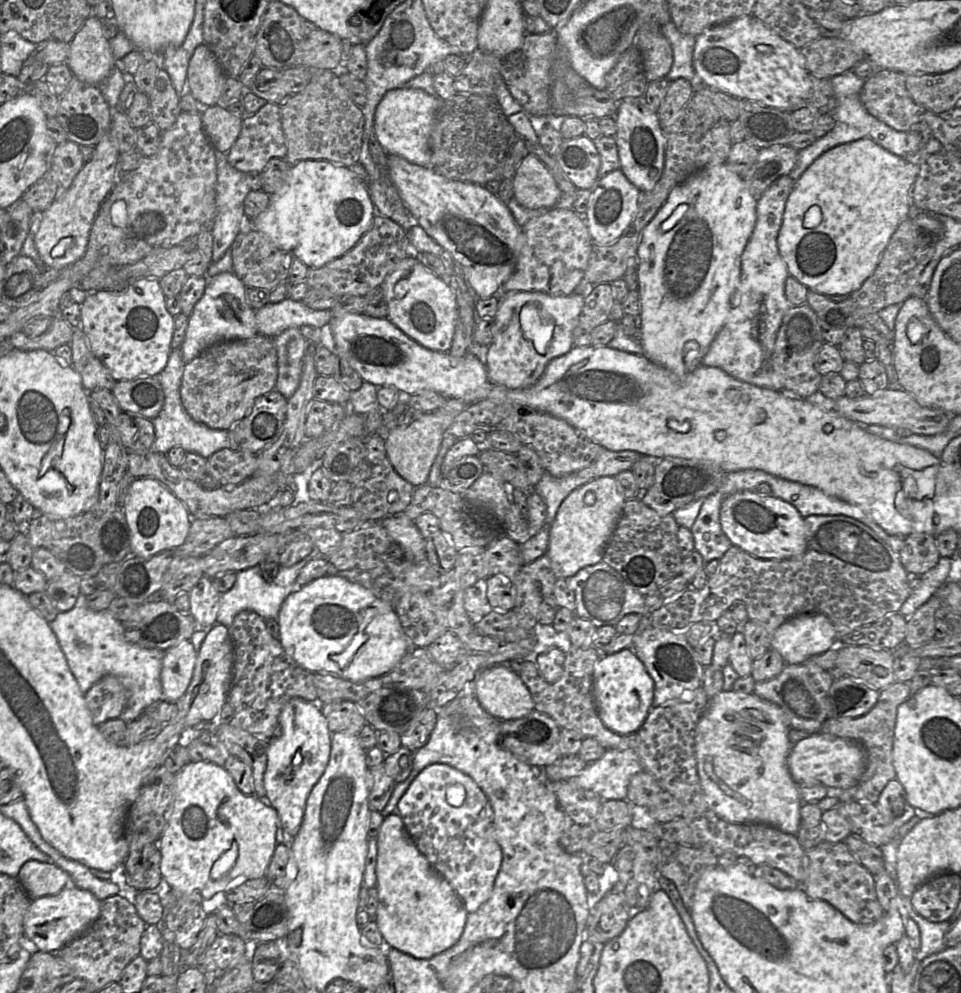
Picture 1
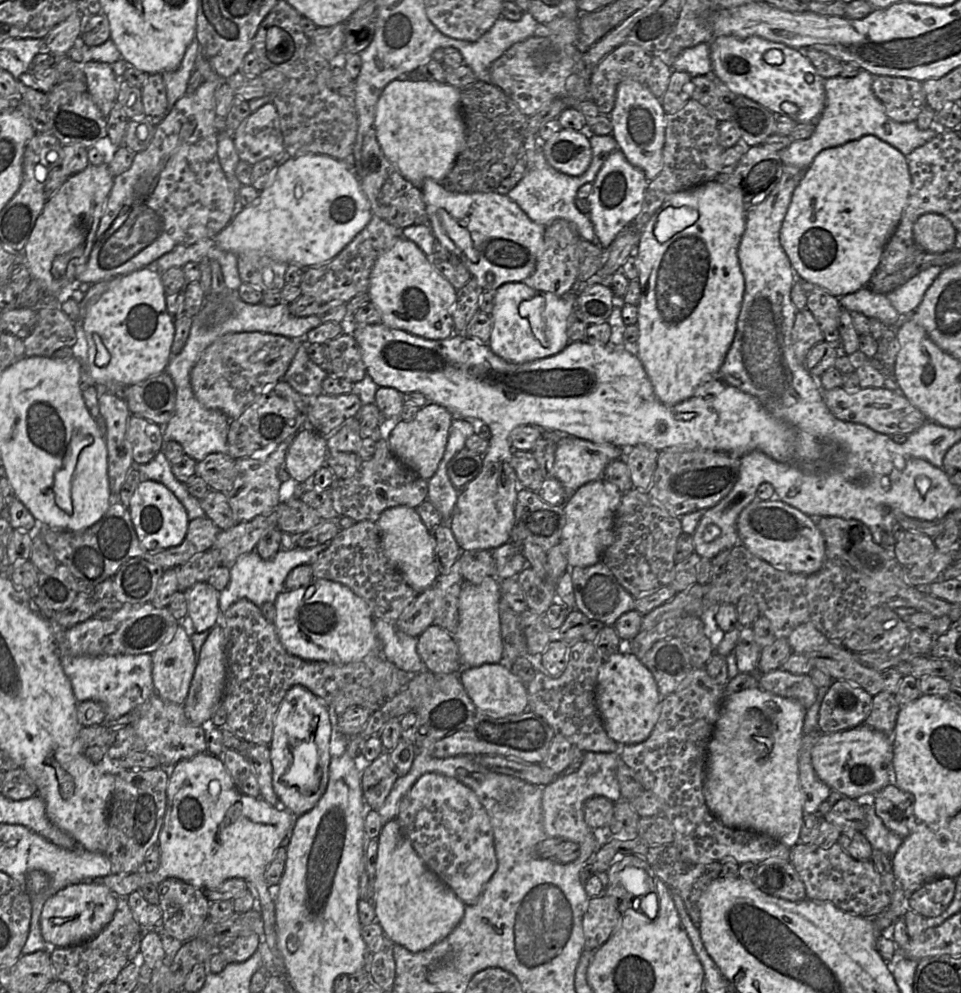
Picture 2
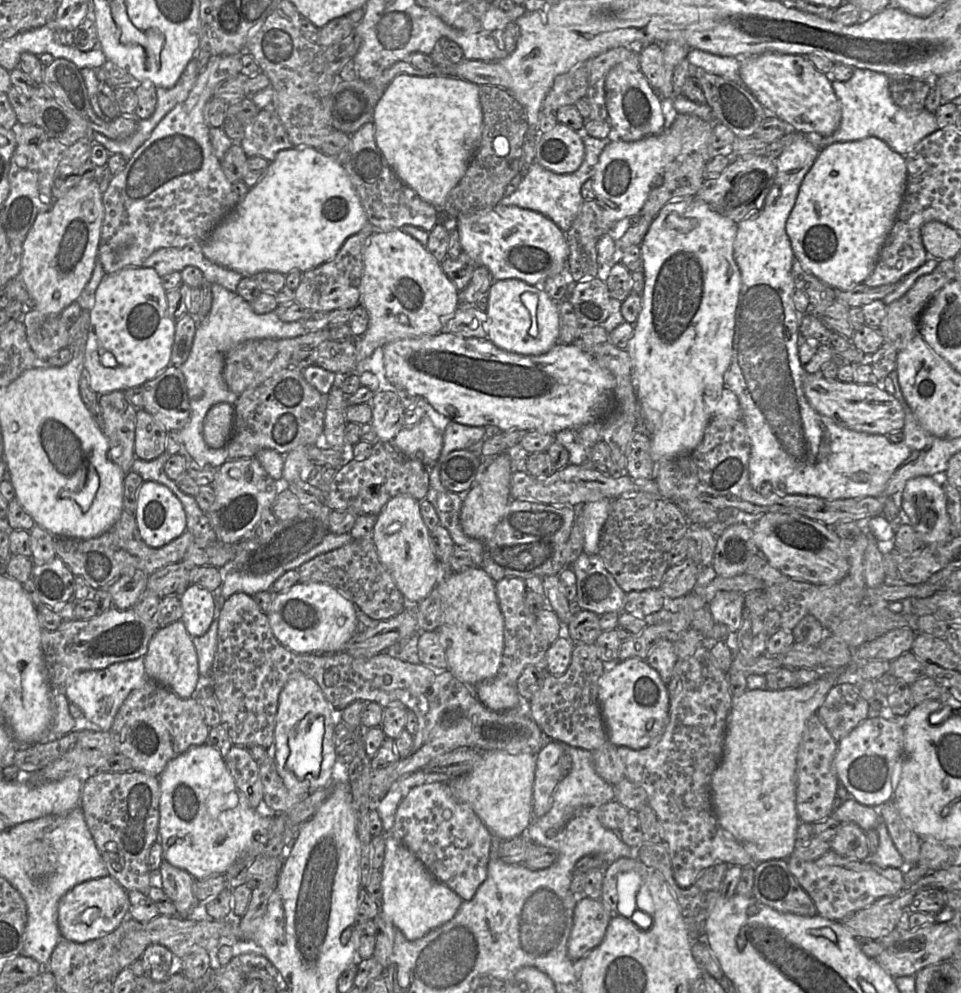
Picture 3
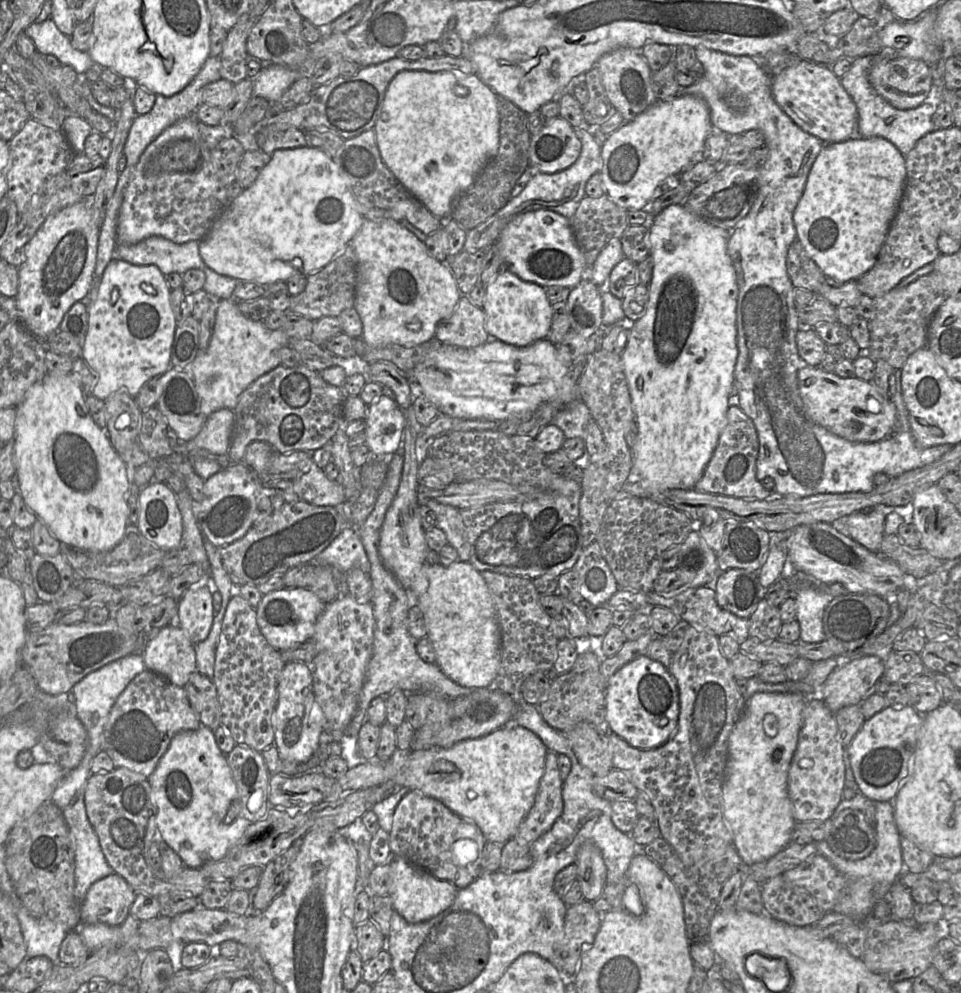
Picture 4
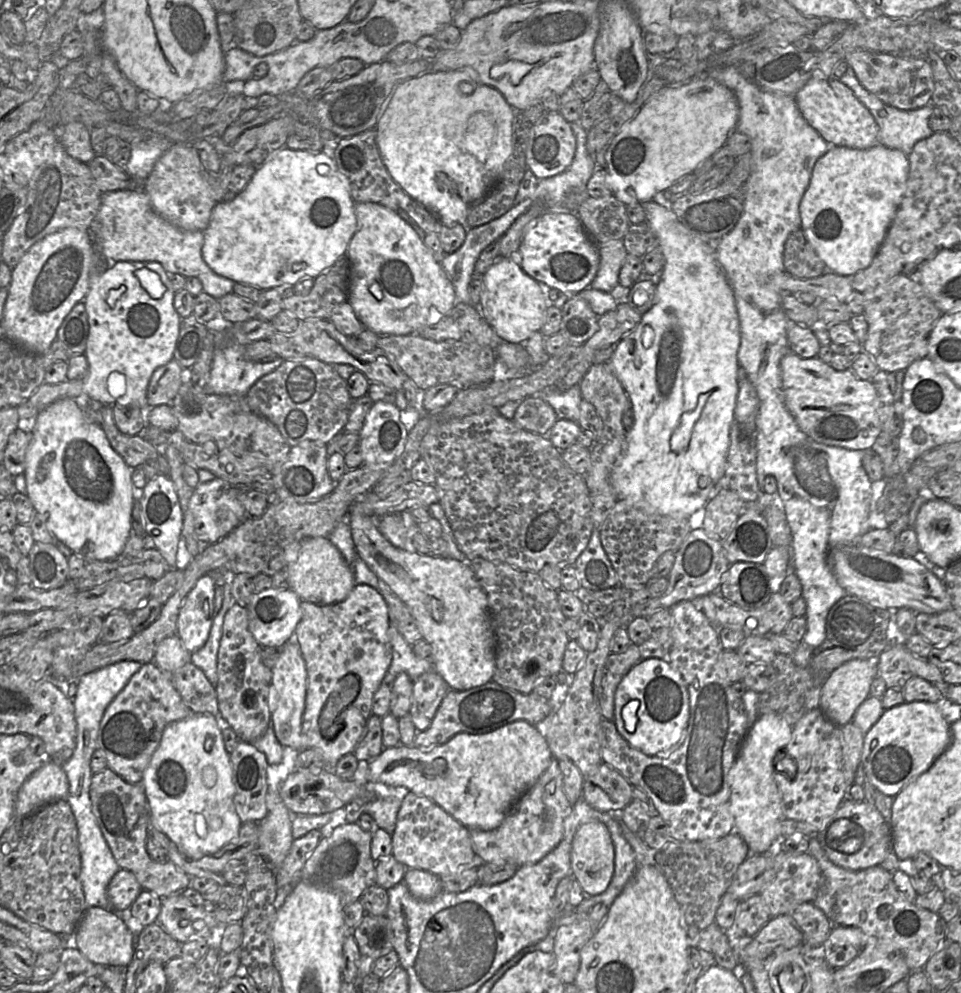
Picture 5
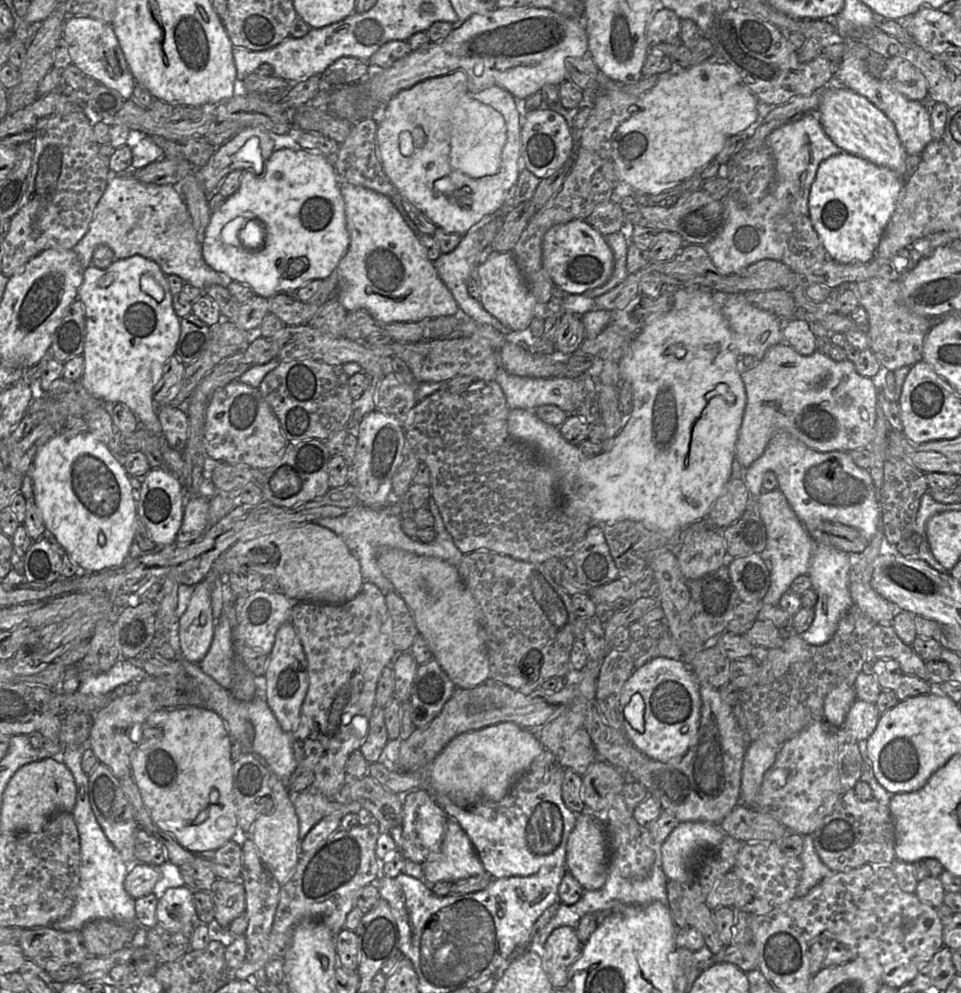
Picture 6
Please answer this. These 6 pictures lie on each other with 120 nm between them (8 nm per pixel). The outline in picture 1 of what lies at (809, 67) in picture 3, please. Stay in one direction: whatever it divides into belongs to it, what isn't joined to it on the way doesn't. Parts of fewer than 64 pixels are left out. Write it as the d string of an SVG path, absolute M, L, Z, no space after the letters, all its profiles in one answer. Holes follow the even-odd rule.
M744 15L711 26L695 37L693 67L701 83L738 99L758 102L783 111L795 111L809 104L812 75L806 68L800 49L778 36L753 15Z

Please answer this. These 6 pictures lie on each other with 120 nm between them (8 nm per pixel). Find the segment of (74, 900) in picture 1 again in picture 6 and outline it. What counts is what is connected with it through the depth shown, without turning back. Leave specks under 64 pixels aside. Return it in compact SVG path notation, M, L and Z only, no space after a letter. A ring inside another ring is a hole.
M145 863L128 865L129 872L125 878L124 887L135 900L158 892L158 882L161 879L158 867Z

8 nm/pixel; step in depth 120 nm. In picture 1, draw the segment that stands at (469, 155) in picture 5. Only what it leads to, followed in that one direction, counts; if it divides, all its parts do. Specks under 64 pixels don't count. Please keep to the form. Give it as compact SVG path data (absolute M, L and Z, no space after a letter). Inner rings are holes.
M399 87L385 93L375 112L375 134L389 154L420 166L431 165L430 136L441 108L441 100L417 88Z

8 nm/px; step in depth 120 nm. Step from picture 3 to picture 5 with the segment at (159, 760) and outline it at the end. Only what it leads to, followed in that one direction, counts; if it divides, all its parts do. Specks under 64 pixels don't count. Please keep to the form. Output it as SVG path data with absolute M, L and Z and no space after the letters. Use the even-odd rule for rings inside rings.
M143 663L128 681L123 690L107 707L101 720L98 734L98 749L102 749L107 759L107 766L131 784L142 784L144 770L158 748L165 727L187 717L191 712L181 695L170 680L170 675L162 671L155 663Z

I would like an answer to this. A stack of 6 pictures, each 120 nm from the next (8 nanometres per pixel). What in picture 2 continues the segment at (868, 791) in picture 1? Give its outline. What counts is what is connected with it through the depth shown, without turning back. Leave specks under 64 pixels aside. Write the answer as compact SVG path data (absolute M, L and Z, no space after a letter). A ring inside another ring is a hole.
M883 690L873 696L872 710L861 725L868 725L883 732L888 737L892 737L893 742L899 711L900 704L897 702L895 694Z

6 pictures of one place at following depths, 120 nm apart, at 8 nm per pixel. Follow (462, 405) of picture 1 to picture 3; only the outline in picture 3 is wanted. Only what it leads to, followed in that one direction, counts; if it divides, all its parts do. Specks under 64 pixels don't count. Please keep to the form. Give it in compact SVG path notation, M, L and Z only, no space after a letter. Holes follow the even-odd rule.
M425 415L413 427L403 427L392 443L406 456L420 460L425 467L433 467L441 455L443 433Z

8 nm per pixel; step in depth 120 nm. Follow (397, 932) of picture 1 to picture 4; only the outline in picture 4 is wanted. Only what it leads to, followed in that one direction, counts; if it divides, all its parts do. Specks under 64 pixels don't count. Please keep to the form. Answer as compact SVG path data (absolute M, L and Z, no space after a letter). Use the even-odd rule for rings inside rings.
M392 856L388 862L391 872L389 897L392 899L394 911L408 923L416 924L430 920L453 904L457 889L450 883L435 878L428 871L413 865L402 857Z

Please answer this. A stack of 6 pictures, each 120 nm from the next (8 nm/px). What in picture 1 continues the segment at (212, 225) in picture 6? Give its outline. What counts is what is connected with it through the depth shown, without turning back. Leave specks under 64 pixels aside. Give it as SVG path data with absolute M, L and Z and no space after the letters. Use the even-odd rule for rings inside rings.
M326 159L302 160L292 165L284 185L270 195L268 208L252 221L246 219L246 228L267 235L279 249L299 259L309 269L320 268L341 257L370 229L375 216L366 184L349 167Z

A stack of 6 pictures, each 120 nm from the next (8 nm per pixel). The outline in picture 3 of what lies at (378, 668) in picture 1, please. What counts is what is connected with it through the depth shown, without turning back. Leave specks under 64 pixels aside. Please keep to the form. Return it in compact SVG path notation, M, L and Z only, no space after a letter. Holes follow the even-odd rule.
M296 583L286 592L274 594L267 613L276 640L298 654L341 652L359 630L355 607L335 588L321 583Z

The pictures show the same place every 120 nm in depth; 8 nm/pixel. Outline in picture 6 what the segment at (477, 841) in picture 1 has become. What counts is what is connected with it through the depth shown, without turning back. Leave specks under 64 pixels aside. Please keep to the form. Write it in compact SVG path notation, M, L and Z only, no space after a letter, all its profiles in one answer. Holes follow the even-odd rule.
M411 790L407 792L404 795L399 795L403 797L403 821L402 821L402 842L401 846L397 850L399 850L402 855L404 856L405 859L409 859L412 862L423 864L427 857L433 852L438 849L438 847L441 845L442 840L444 838L445 832L446 832L446 827L448 823L448 817L445 814L444 810L439 806L439 804L434 800L434 798L426 791L426 790Z

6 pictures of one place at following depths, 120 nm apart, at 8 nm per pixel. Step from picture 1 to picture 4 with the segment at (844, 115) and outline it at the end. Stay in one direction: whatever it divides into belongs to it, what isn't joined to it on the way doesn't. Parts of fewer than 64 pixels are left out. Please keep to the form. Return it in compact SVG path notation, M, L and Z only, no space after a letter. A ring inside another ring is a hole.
M884 48L879 55L869 55L852 60L850 70L840 78L841 84L854 101L858 111L859 137L882 137L893 143L897 149L906 156L915 146L917 141L932 132L935 127L932 122L937 103L928 100L912 109L897 109L879 95L869 81L871 68L884 59L896 57L892 48Z

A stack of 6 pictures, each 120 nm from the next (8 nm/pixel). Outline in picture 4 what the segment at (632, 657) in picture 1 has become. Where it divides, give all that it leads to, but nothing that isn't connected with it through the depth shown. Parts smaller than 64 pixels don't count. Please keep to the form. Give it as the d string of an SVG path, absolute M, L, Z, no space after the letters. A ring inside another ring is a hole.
M641 656L619 669L605 692L605 717L609 731L630 746L656 749L671 739L680 711L677 682L669 669L658 661Z

